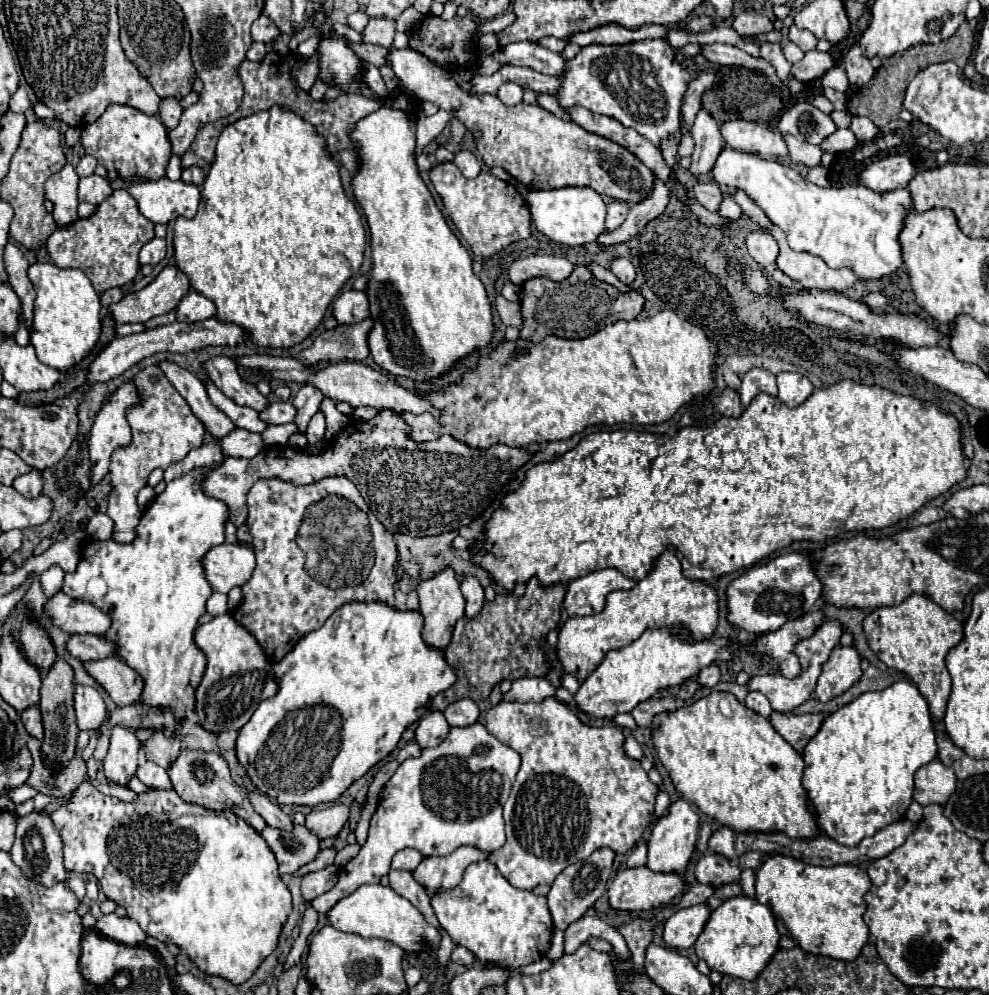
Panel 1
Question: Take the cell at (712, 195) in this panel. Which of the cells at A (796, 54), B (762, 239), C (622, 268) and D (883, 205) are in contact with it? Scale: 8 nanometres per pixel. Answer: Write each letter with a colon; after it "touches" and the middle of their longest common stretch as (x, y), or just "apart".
A: apart
B: apart
C: apart
D: touches (716, 182)

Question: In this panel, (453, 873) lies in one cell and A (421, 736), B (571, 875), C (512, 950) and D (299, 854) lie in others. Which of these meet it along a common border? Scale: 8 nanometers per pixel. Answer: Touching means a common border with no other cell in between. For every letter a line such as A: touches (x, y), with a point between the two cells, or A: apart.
A: apart
B: apart
C: touches (460, 880)
D: apart

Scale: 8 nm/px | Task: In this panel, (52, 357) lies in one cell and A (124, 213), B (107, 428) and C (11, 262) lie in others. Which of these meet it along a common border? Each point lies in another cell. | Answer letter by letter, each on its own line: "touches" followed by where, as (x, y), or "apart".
A: touches (82, 271)
B: apart
C: touches (34, 298)

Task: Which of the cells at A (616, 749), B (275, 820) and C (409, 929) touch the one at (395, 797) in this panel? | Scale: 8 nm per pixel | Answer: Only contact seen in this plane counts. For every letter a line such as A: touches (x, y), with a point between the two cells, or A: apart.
A: touches (511, 785)
B: apart
C: touches (350, 892)

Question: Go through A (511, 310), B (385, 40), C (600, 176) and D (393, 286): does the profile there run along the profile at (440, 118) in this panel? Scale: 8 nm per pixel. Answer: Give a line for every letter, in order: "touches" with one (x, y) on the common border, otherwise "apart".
A: apart
B: apart
C: touches (447, 111)
D: touches (415, 135)

